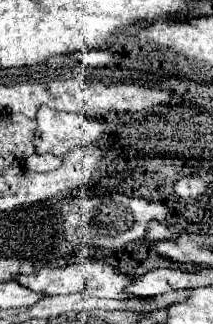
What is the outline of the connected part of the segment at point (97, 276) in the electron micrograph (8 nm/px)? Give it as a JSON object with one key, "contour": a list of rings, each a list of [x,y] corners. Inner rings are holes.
{"contour":[[[86,260],[86,262],[78,262],[66,268],[42,268],[32,276],[16,276],[16,282],[34,290],[34,292],[42,292],[46,296],[56,296],[56,294],[72,294],[72,292],[84,292],[90,296],[98,296],[98,298],[126,298],[128,292],[126,288],[130,286],[134,278],[122,274],[118,268],[102,262],[102,260]]]}

